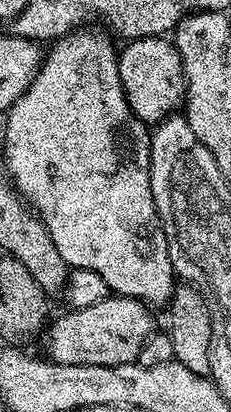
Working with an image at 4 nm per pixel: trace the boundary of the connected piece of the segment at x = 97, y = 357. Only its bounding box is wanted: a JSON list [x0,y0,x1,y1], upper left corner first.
[45,294,155,365]

